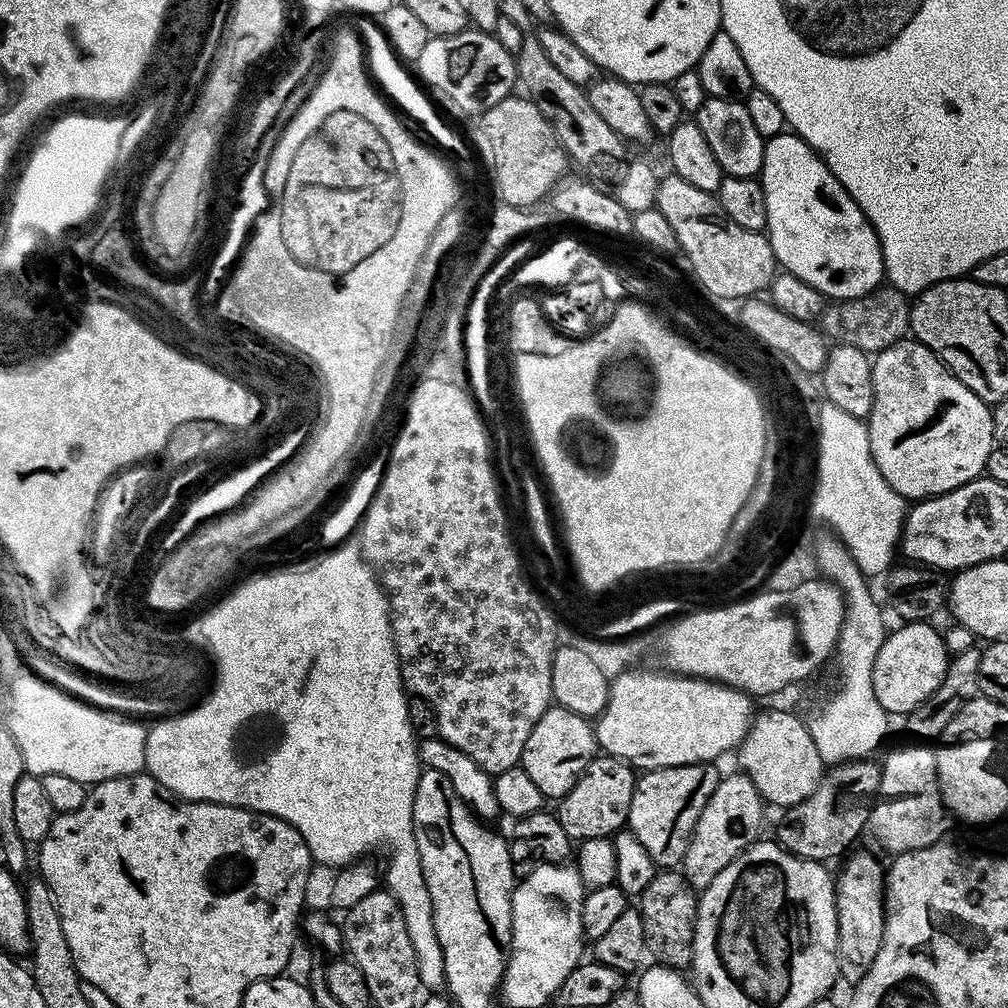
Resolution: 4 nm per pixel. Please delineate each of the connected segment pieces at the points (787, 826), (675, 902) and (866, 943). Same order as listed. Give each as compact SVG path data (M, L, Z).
M867 758L831 765L810 798L793 808L783 809L781 816L784 817L776 828L775 839L803 860L829 862L835 856L843 857L859 838L860 831L869 827L872 810L876 807L880 794L880 764L874 761Z
M657 871L654 882L638 897L638 907L642 914L642 930L646 930L646 952L657 965L677 970L688 970L692 966L694 954L694 934L696 933L696 906L698 896L688 887L683 871Z
M855 852L843 861L844 869L840 876L838 872L838 879L835 881L840 980L848 983L848 986L857 984L866 970L874 966L874 958L878 958L878 946L882 946L884 933L885 865L880 865L879 858L868 852Z

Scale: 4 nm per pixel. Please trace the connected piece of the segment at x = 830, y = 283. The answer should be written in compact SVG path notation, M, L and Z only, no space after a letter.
M785 130L779 136L767 137L764 146L762 183L766 194L768 227L766 235L772 243L777 265L790 275L806 281L825 298L833 301L853 300L881 287L884 275L884 255L880 240L863 210L850 198L838 178L802 137Z

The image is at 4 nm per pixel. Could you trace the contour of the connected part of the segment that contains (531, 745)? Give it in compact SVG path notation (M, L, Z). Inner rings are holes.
M553 706L534 722L534 730L530 730L530 738L526 738L526 746L522 750L519 767L530 774L530 778L538 785L538 790L549 801L559 801L578 782L578 778L590 766L590 762L598 754L596 729L593 721L586 716L574 714L574 710L566 710Z

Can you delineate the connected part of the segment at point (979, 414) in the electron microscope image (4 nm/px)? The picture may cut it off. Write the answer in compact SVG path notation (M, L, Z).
M905 338L875 353L874 359L872 360L872 385L874 386L872 412L866 418L870 450L872 451L874 462L878 466L878 470L882 474L882 478L886 478L886 482L889 486L900 496L912 502L926 500L929 496L941 496L950 490L954 490L958 486L962 486L966 482L977 479L977 477L983 473L984 467L986 466L986 458L990 458L990 450L994 446L992 443L991 407L985 404L982 398L978 398L978 394L974 394L974 390L970 390L962 382L958 382L956 375L953 374L925 344L920 343L920 341L915 338Z

